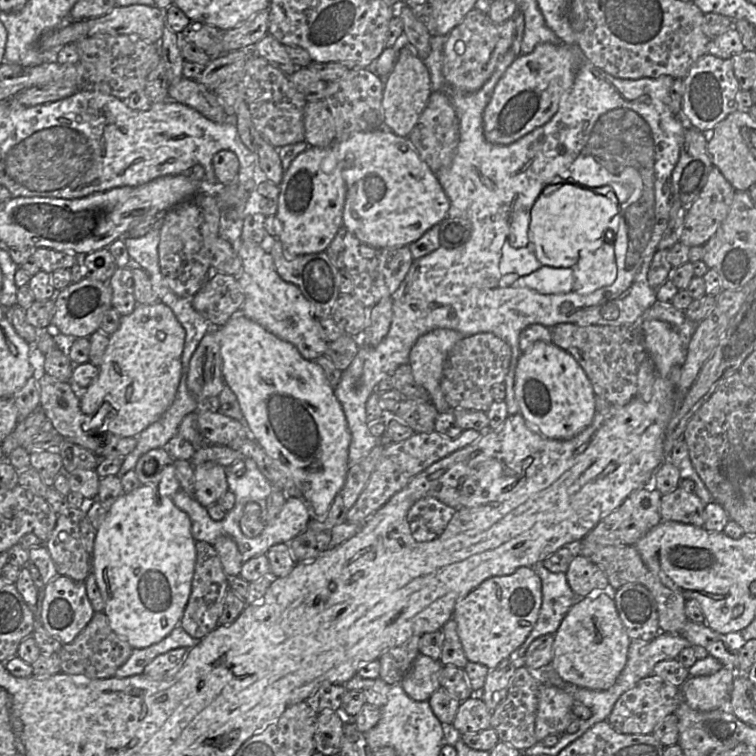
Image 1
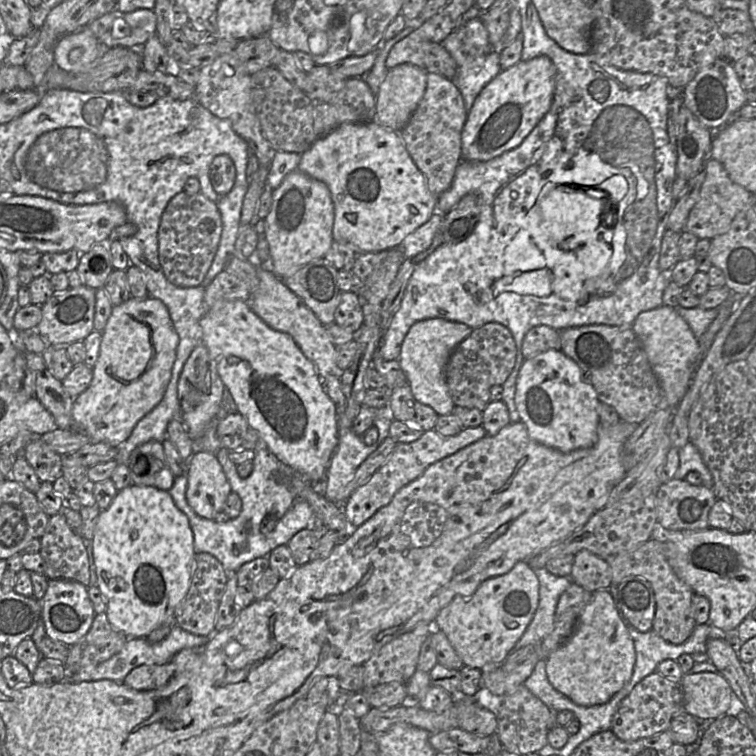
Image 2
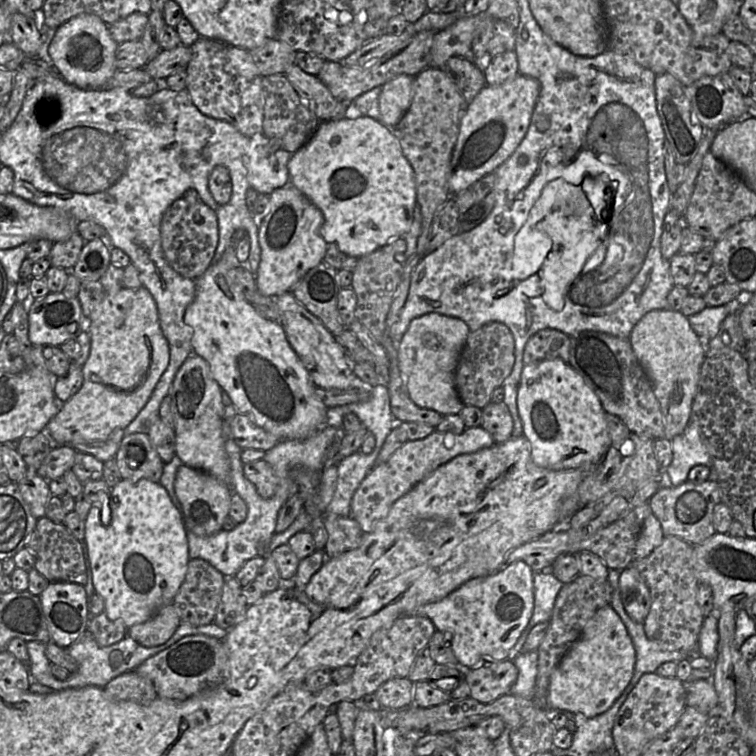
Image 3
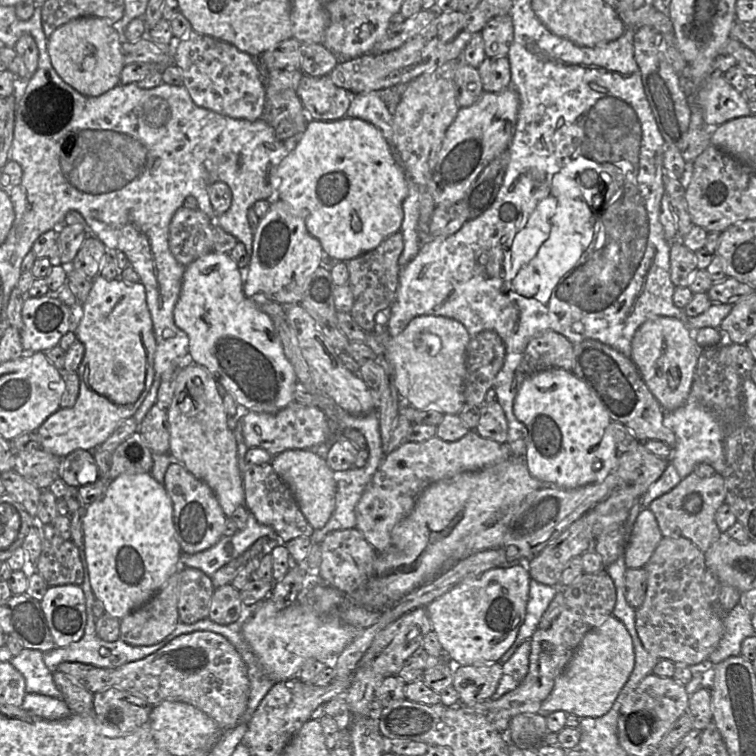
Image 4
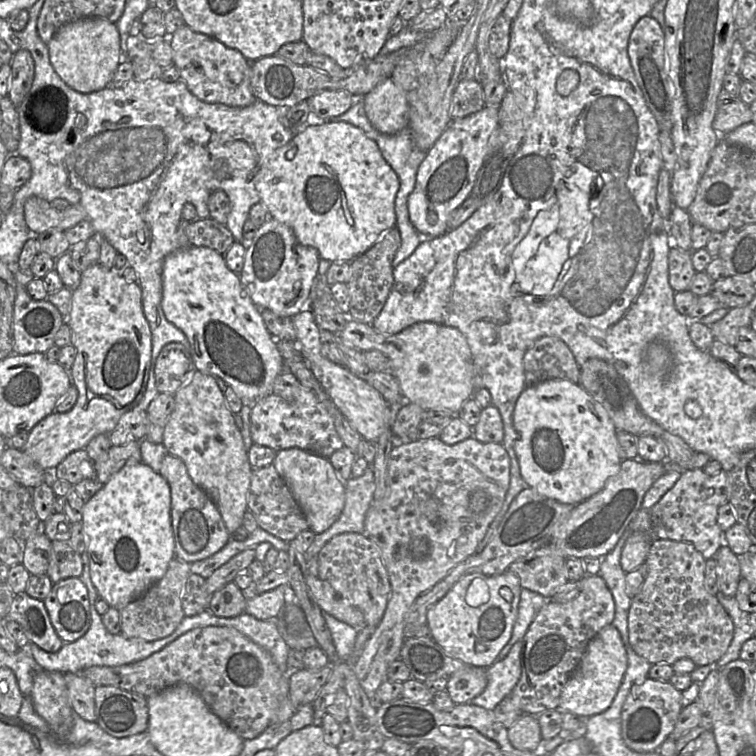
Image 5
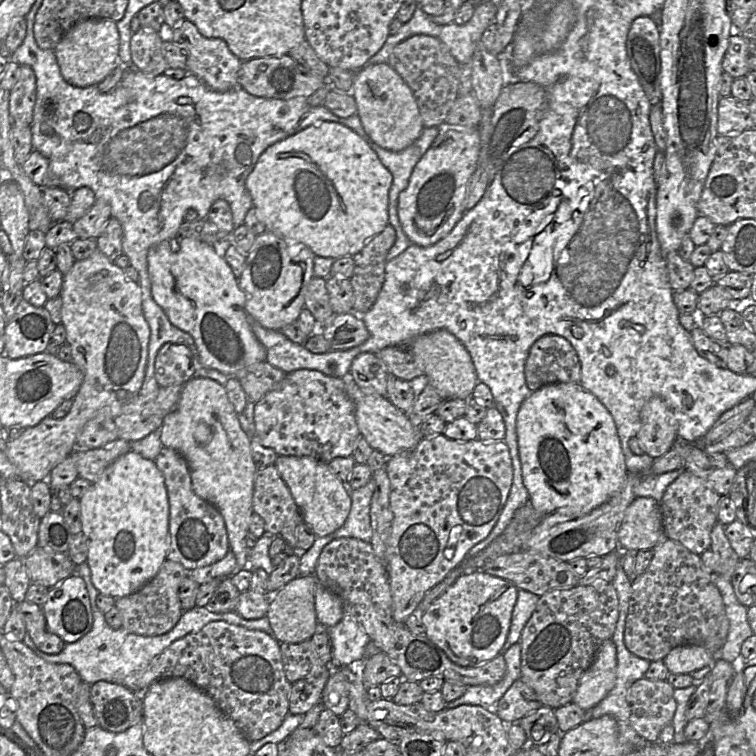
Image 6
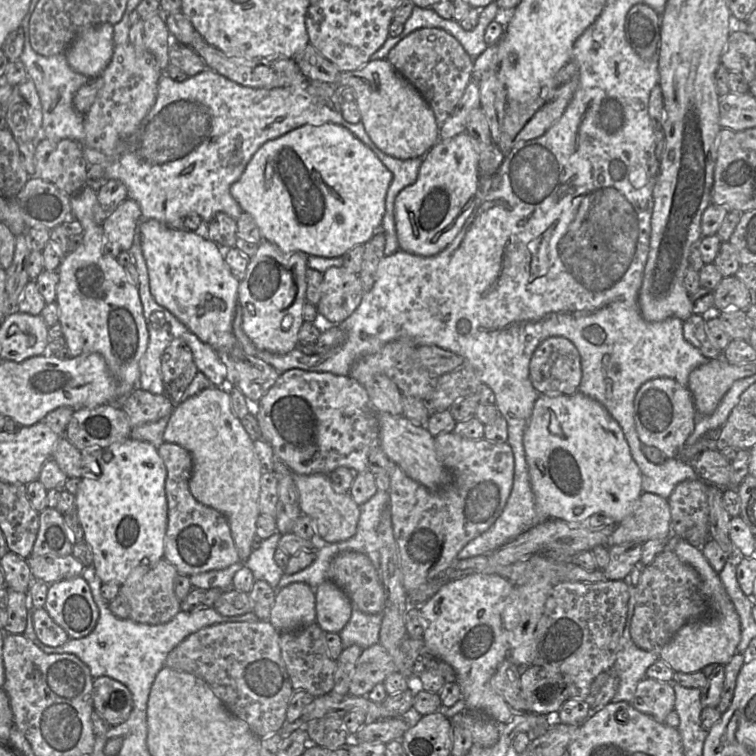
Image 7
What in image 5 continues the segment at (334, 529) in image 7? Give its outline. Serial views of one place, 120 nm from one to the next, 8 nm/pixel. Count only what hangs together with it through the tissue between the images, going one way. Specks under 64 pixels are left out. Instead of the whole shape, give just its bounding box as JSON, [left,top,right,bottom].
[272,448,345,534]

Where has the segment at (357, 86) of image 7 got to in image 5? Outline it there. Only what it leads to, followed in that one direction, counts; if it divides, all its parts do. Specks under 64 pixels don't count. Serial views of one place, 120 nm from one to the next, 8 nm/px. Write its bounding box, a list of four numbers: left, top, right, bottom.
[361,78,409,135]

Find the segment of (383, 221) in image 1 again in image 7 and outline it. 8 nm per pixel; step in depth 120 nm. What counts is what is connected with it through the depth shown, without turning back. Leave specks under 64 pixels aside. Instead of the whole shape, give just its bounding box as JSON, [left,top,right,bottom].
[230,123,393,257]

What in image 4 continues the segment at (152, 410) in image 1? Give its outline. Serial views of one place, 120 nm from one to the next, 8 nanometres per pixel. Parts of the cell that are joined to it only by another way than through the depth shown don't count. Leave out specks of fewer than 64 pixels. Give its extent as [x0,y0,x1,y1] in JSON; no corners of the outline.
[36,274,156,457]

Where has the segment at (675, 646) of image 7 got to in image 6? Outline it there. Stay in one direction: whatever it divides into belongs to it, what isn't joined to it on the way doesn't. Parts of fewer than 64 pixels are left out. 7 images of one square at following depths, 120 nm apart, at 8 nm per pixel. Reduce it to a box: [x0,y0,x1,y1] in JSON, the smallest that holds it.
[662,645,715,674]

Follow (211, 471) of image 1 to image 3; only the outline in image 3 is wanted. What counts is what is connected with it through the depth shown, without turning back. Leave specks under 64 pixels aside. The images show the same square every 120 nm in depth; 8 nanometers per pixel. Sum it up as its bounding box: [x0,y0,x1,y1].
[174,465,233,536]

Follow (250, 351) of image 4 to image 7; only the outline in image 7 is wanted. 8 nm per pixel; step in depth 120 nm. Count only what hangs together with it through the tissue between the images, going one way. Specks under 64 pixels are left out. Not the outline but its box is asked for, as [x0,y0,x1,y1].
[139,219,240,352]

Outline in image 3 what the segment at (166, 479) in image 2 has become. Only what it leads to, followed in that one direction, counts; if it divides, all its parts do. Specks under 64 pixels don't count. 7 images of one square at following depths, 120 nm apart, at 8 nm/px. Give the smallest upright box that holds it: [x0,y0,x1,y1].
[114,433,165,483]

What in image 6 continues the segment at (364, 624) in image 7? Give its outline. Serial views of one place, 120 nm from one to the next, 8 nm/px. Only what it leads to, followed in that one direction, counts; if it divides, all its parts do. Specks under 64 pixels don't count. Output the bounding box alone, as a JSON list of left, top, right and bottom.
[325,613,371,668]

